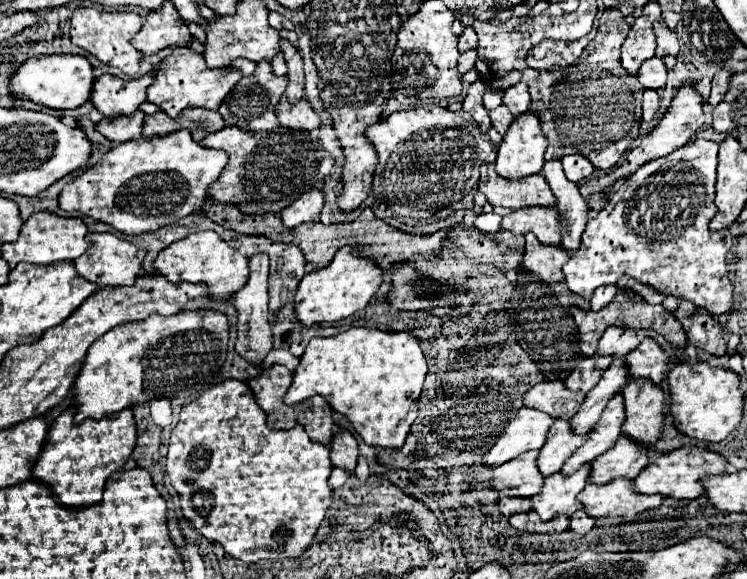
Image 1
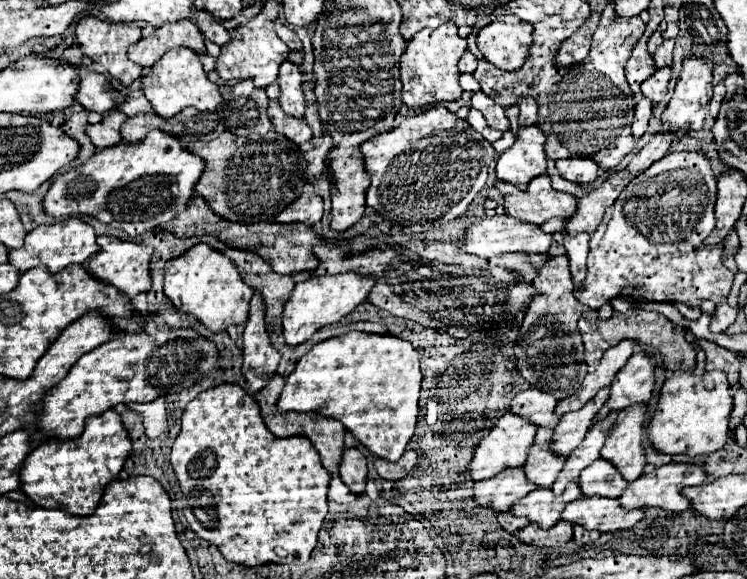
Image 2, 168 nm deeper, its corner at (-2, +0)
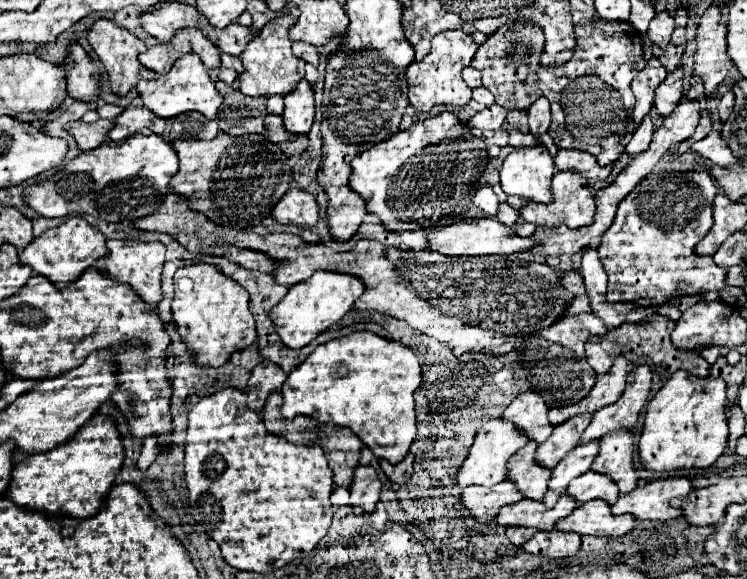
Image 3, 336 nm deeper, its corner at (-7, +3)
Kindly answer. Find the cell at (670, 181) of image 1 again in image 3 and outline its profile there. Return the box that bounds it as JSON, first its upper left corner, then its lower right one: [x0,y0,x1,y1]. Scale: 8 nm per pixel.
[598,171,726,307]

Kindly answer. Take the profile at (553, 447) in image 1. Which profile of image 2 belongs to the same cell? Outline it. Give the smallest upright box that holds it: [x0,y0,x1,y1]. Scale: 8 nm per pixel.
[525,428,567,488]

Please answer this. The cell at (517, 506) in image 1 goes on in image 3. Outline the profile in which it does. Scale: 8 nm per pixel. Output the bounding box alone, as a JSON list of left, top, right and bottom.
[506,527,536,547]

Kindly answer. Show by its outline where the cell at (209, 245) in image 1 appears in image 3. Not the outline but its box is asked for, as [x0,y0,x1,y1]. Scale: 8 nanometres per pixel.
[172,263,256,367]

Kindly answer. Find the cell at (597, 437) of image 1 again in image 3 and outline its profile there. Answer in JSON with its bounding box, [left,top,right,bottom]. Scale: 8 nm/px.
[542,443,598,509]

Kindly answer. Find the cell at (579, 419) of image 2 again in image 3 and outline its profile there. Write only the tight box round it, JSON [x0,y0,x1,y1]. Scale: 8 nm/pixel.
[536,415,592,469]

